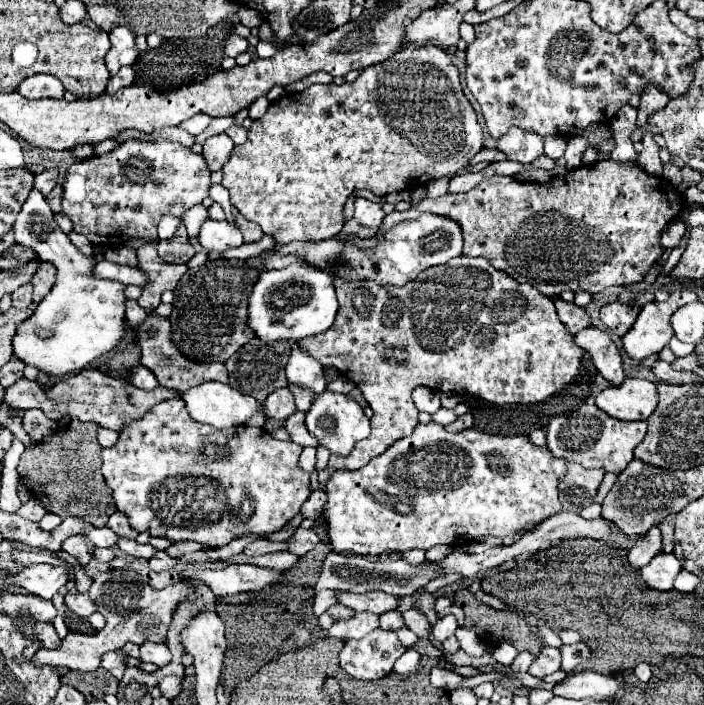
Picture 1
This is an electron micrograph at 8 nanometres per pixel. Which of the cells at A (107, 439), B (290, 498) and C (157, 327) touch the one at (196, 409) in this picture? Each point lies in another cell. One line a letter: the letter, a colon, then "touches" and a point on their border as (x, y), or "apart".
A: apart
B: touches (201, 421)
C: touches (202, 383)

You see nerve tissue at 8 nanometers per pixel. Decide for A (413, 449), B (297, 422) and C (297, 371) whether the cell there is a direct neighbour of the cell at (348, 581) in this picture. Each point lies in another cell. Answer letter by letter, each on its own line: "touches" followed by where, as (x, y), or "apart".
A: touches (365, 555)
B: apart
C: apart

